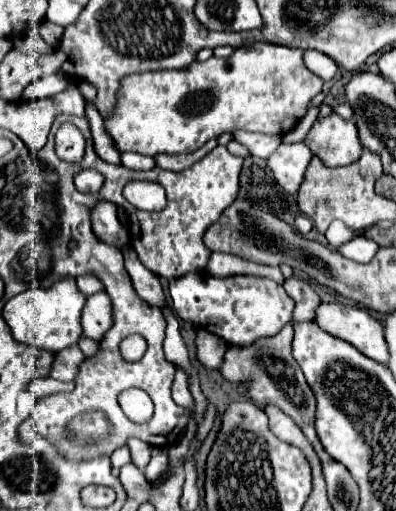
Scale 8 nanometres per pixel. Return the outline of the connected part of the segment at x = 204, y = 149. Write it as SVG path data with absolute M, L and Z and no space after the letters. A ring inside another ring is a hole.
M209 140L205 146L201 146L195 152L183 152L183 154L157 154L157 166L165 168L165 170L185 170L191 164L195 164L197 160L201 160L205 154L209 154L213 148L217 146L217 140Z

